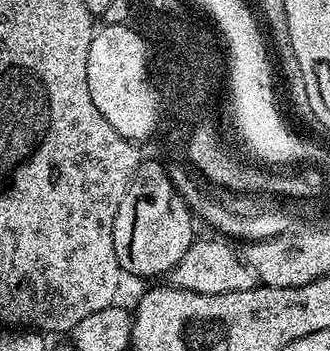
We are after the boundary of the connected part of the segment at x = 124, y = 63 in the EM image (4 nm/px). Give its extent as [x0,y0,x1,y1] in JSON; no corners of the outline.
[89,24,159,142]

